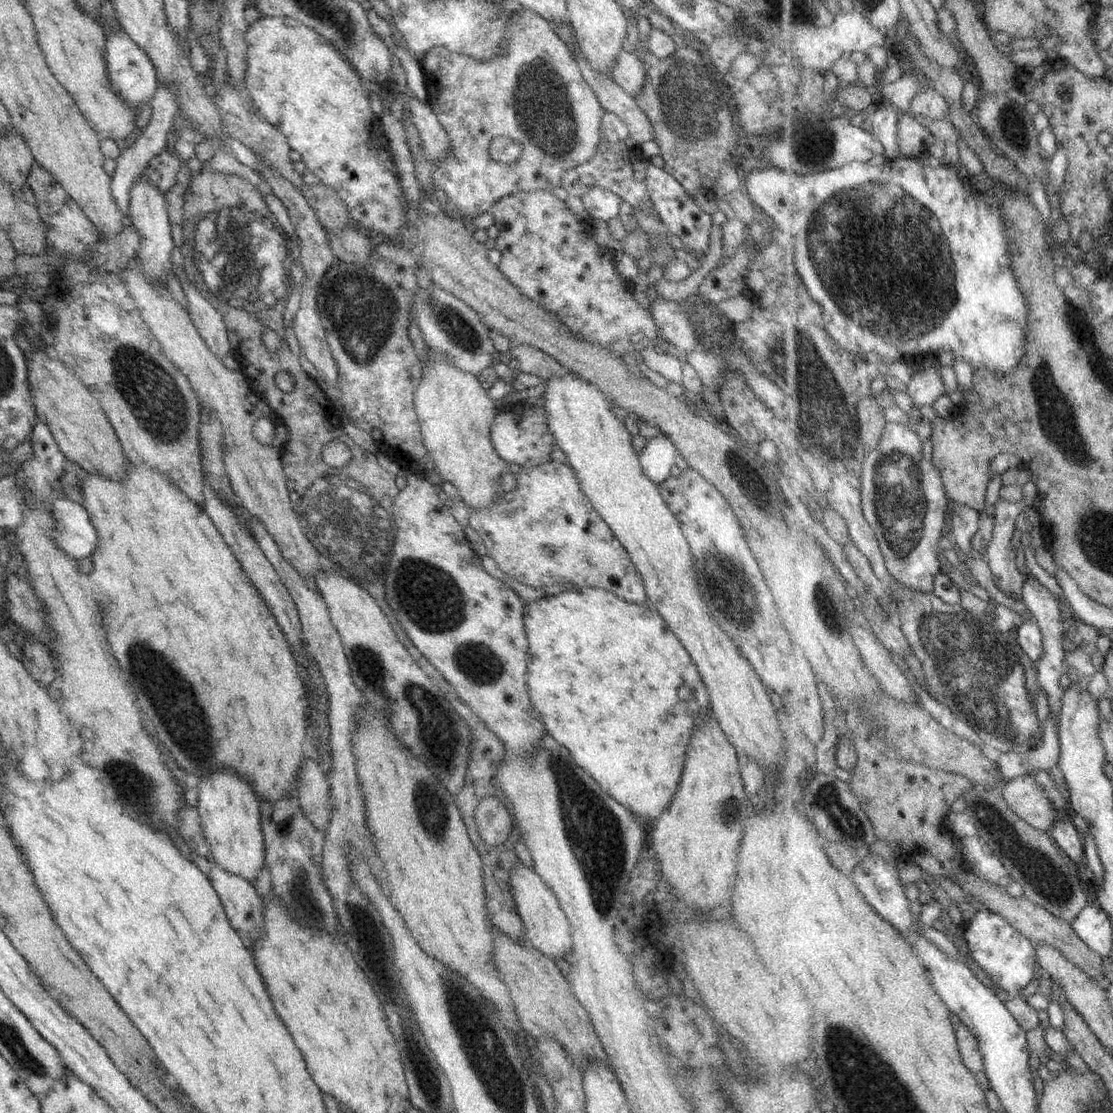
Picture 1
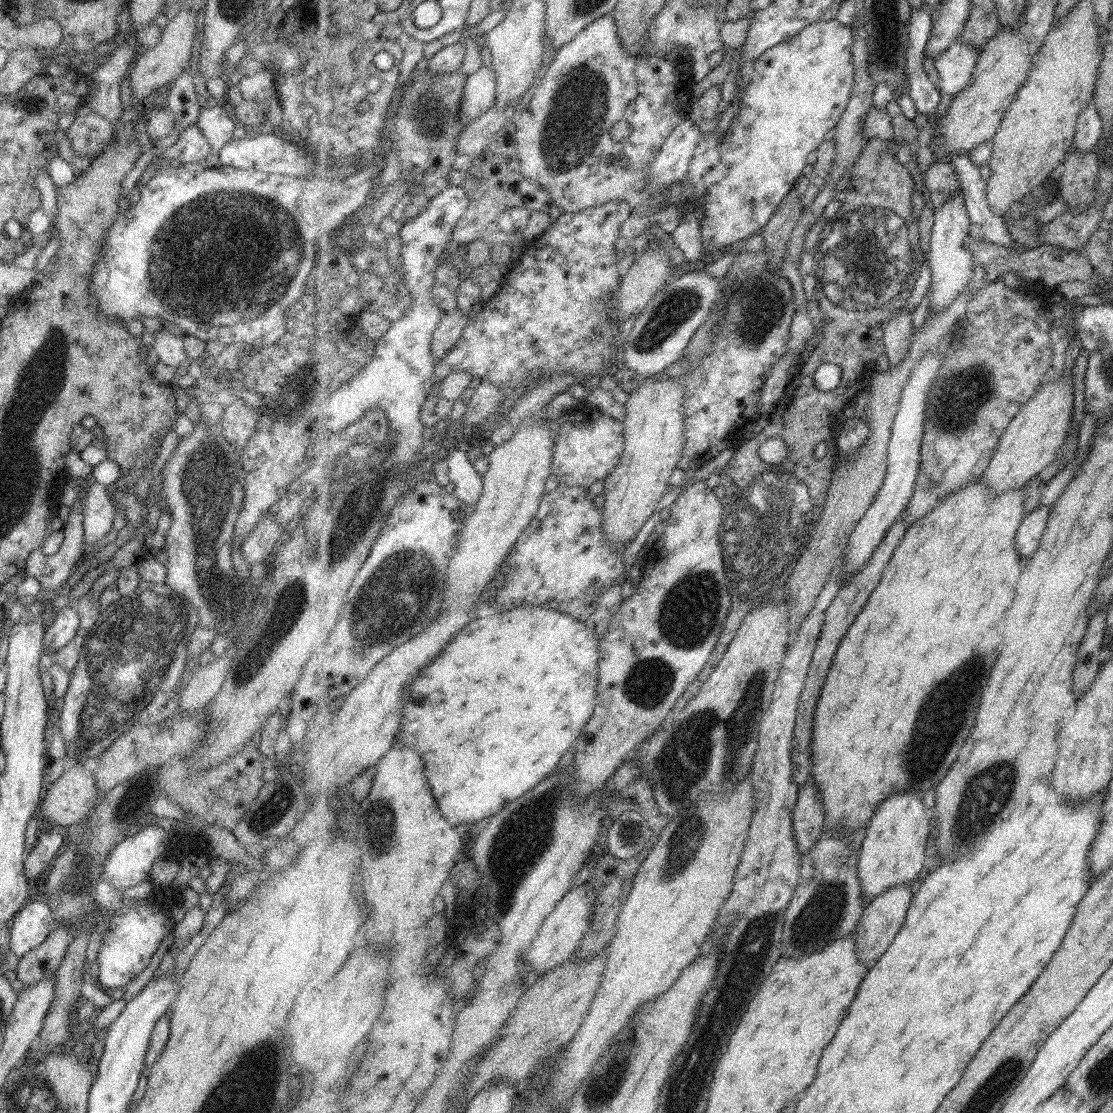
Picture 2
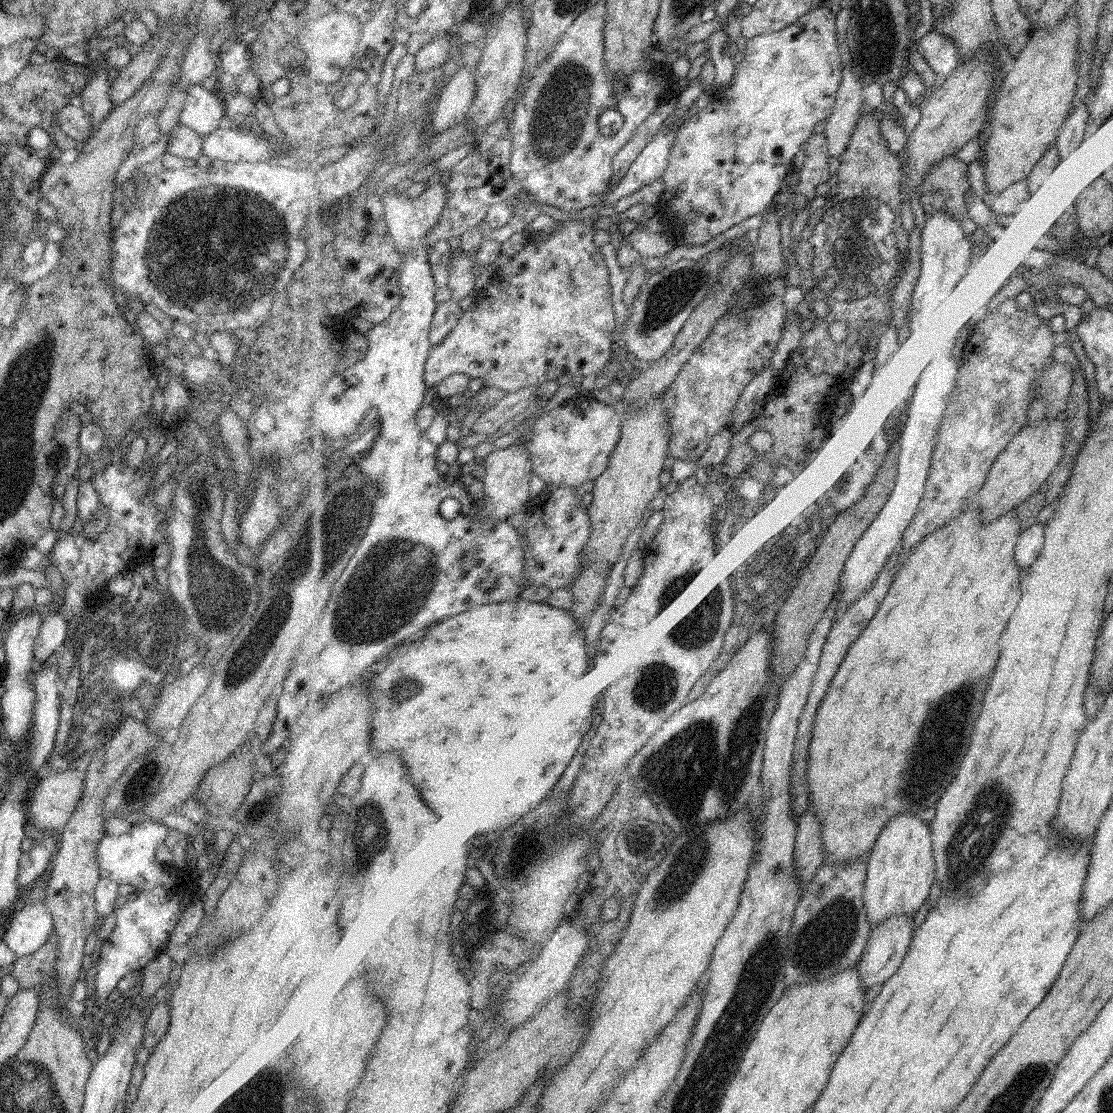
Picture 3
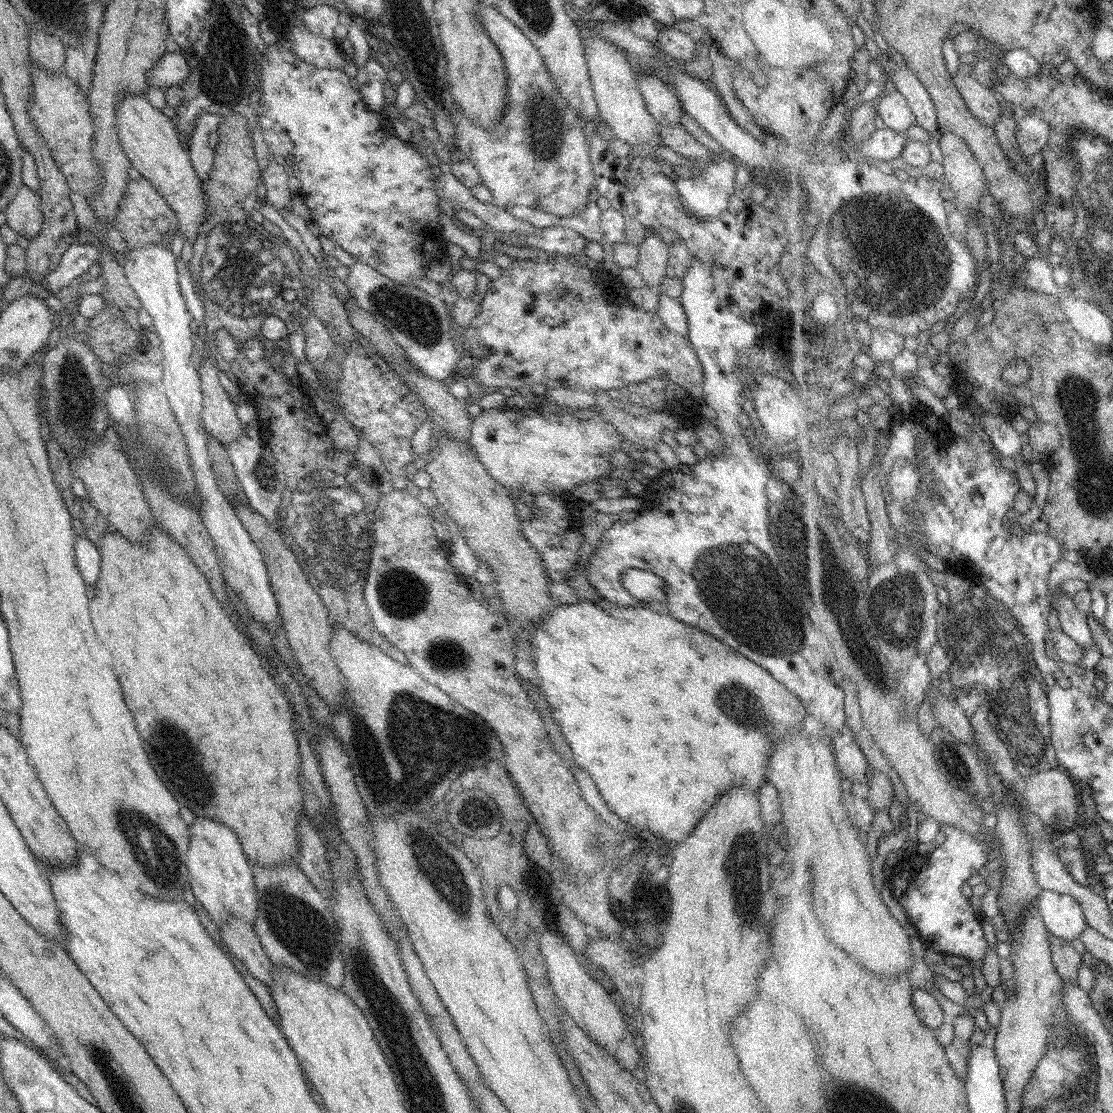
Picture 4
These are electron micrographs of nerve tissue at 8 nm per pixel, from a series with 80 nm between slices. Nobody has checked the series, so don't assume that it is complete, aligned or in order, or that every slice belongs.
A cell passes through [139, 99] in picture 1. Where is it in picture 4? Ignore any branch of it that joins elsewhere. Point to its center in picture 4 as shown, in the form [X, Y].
[171, 67]

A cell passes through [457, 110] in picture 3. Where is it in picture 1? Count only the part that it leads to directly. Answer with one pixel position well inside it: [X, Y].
[626, 71]

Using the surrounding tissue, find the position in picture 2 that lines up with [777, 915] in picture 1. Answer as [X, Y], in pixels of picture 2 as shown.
[327, 914]

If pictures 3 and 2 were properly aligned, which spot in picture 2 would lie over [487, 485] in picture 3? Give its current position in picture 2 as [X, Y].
[493, 491]

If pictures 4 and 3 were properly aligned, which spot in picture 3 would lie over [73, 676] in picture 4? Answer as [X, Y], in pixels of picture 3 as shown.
[1029, 667]

